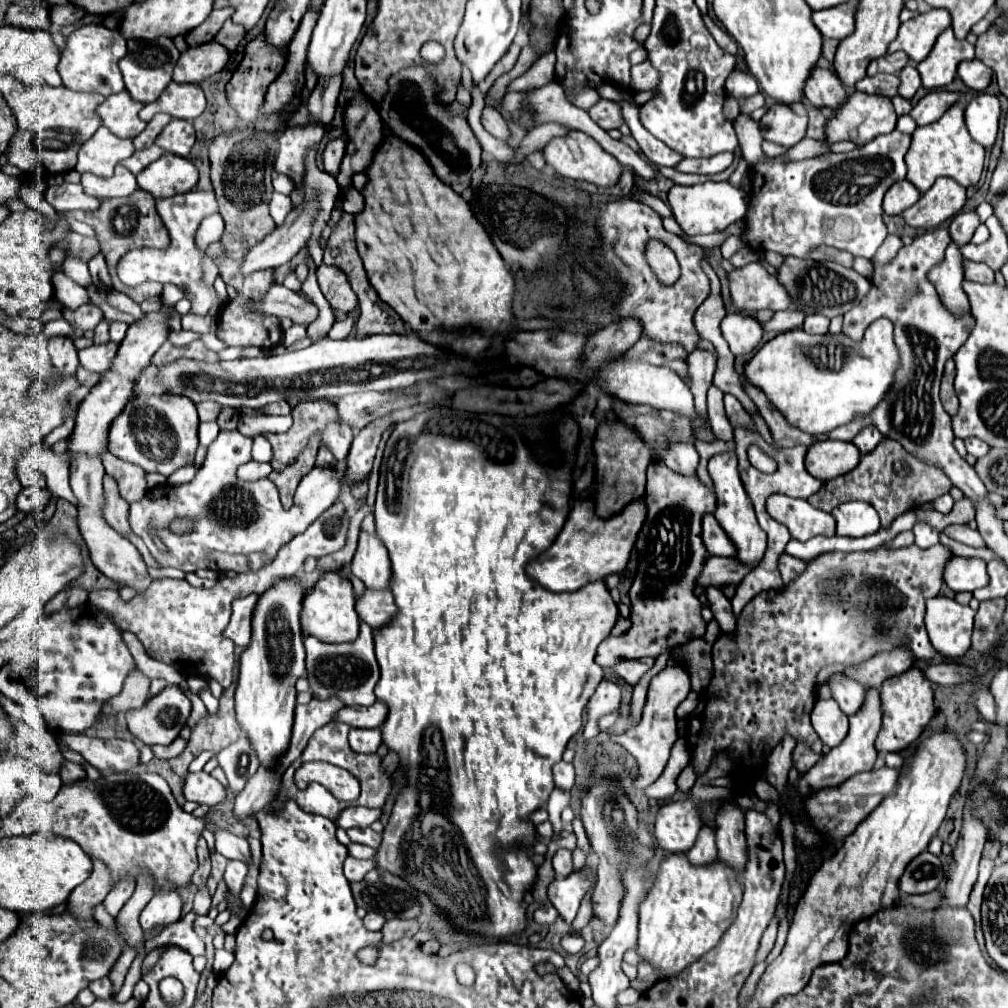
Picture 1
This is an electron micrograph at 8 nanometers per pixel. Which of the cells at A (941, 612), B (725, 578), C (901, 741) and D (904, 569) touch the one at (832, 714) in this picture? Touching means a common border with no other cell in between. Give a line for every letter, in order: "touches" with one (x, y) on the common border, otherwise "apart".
A: apart
B: apart
C: apart
D: touches (811, 722)

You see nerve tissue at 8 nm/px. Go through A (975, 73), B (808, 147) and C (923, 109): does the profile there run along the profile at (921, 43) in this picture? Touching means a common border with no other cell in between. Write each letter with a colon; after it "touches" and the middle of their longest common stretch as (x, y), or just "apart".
A: apart
B: apart
C: apart

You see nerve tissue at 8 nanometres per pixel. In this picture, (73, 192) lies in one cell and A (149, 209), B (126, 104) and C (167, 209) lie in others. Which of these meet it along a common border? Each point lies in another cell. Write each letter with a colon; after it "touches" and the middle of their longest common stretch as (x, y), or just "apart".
A: touches (85, 210)
B: apart
C: apart

